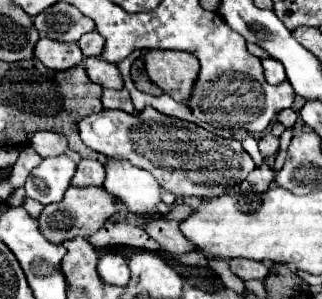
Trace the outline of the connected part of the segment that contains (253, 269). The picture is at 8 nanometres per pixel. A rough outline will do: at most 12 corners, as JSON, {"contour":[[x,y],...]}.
{"contour":[[248,258],[228,260],[242,280],[264,280],[268,266]]}

